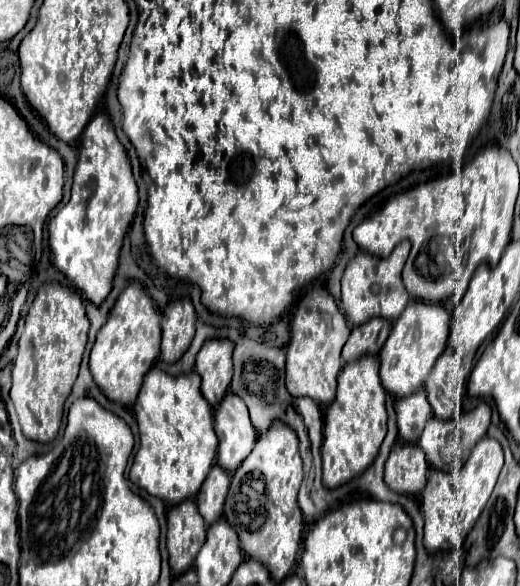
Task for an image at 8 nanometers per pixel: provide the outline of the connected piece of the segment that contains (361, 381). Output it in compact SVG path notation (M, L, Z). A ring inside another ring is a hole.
M378 358L346 364L338 374L338 392L324 416L322 444L322 482L326 488L336 488L350 478L362 474L376 458L386 436L386 392L378 380Z

